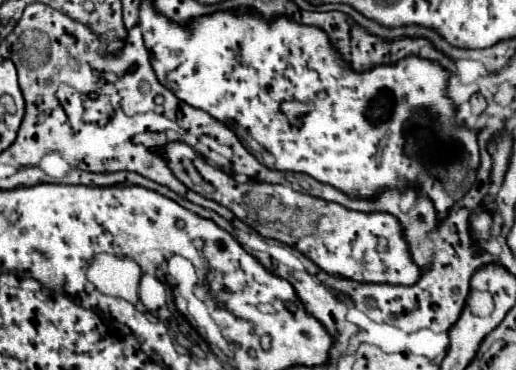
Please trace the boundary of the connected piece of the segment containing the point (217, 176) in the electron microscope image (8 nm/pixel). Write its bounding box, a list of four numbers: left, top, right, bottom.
[176,141,424,285]

